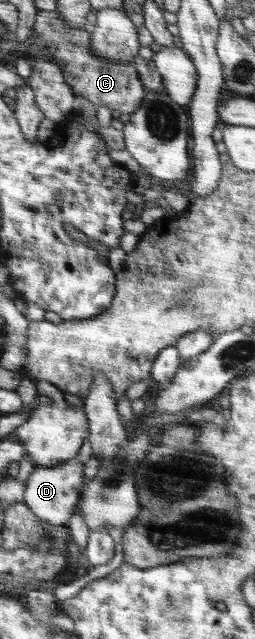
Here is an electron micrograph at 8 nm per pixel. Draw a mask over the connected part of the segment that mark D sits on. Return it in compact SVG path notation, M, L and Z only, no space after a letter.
M85 438L78 455L68 462L55 466L37 467L25 482L23 503L32 510L34 516L52 525L62 526L73 516L76 511L77 501L85 485L85 464L91 459L93 451L89 438Z

